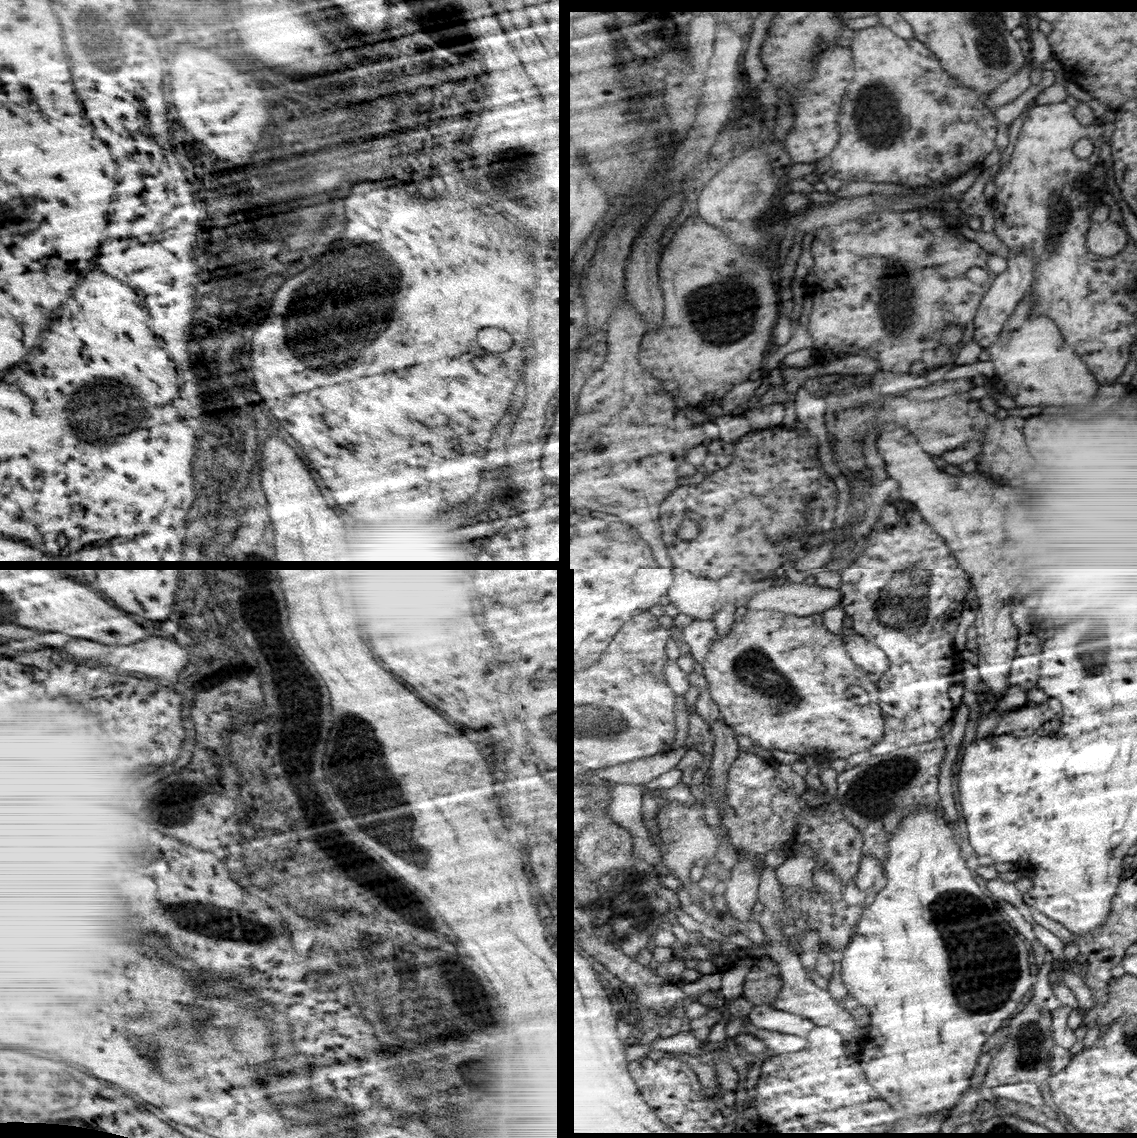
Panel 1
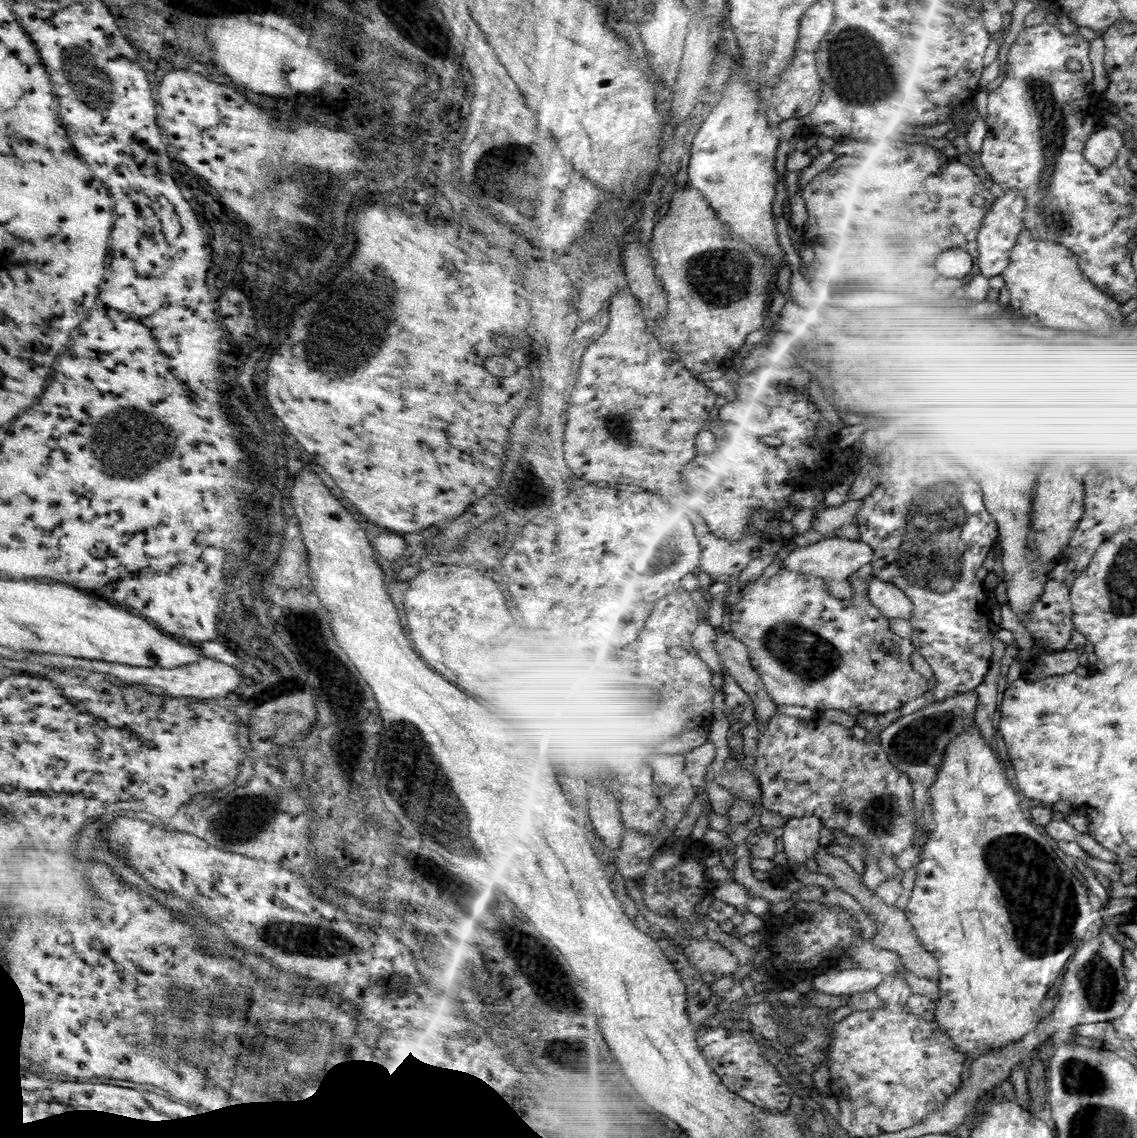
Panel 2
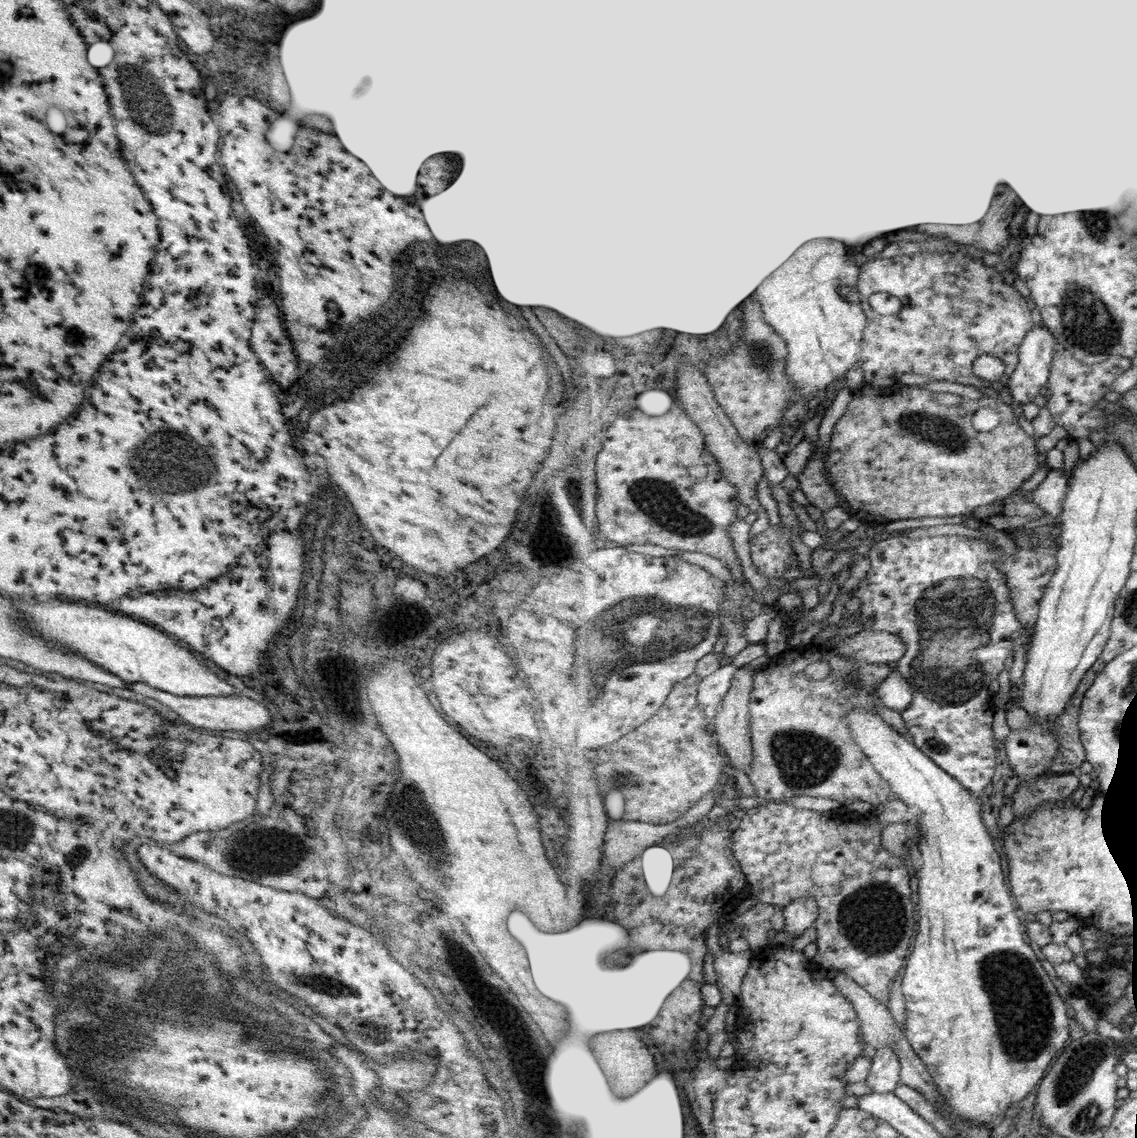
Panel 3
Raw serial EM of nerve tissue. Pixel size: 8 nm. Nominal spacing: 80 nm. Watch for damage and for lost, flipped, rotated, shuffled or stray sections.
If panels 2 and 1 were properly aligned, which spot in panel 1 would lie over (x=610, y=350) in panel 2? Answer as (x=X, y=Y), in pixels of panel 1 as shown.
(x=606, y=378)

